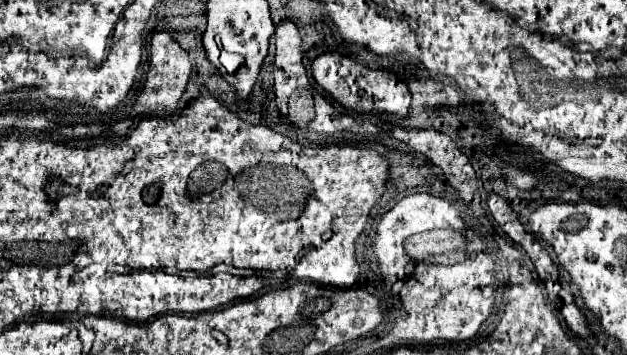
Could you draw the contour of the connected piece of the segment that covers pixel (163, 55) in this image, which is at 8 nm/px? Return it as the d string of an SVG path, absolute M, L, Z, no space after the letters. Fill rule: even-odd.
M158 31L152 37L152 51L150 51L150 69L146 73L146 83L144 83L144 91L140 95L140 113L150 113L156 109L164 109L166 113L172 113L176 109L178 99L182 97L188 77L190 77L192 65L190 65L190 57L188 53L178 45L178 41L172 39L170 33L166 31Z

